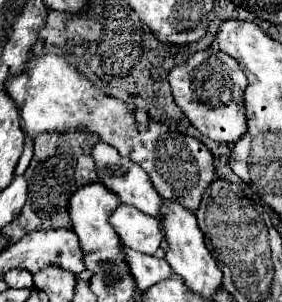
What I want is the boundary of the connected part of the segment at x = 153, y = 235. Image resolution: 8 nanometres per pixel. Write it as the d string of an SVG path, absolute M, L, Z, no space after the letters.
M119 203L119 207L109 217L109 223L125 247L147 255L153 255L159 249L163 235L155 217L141 213L131 205Z

